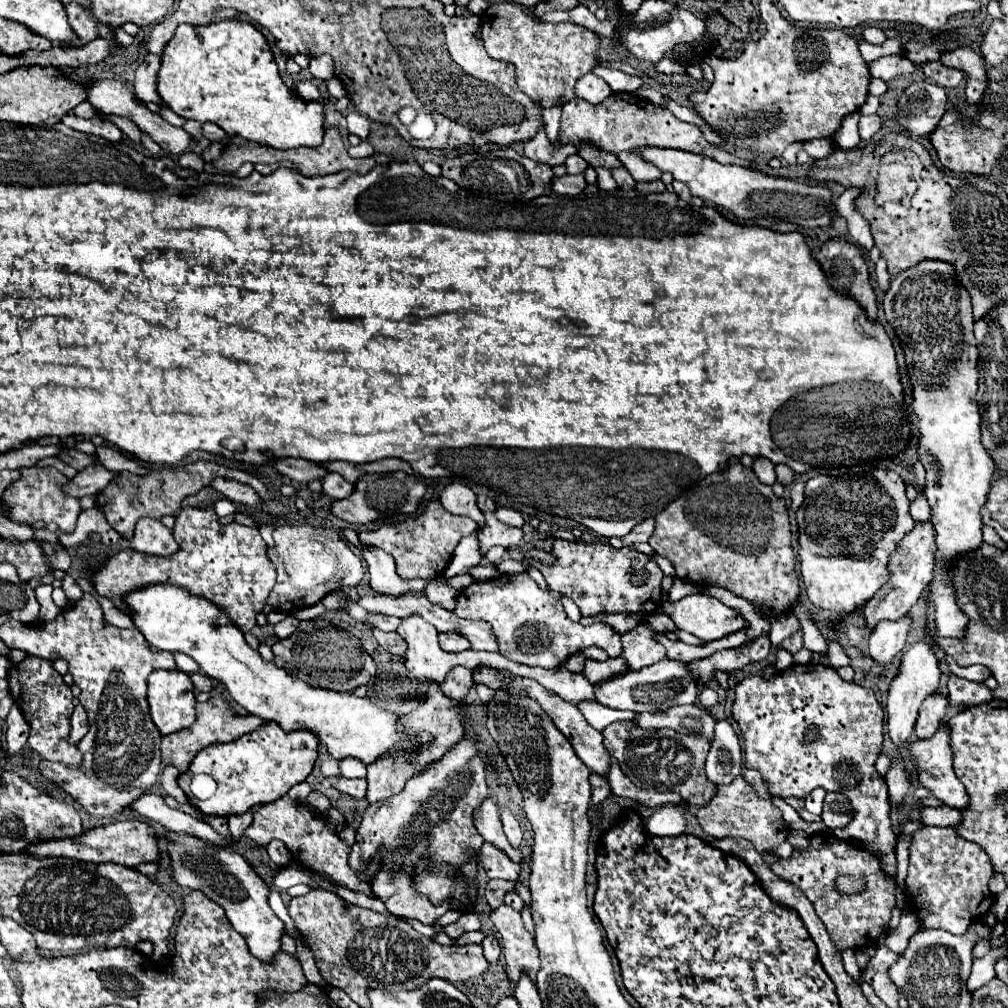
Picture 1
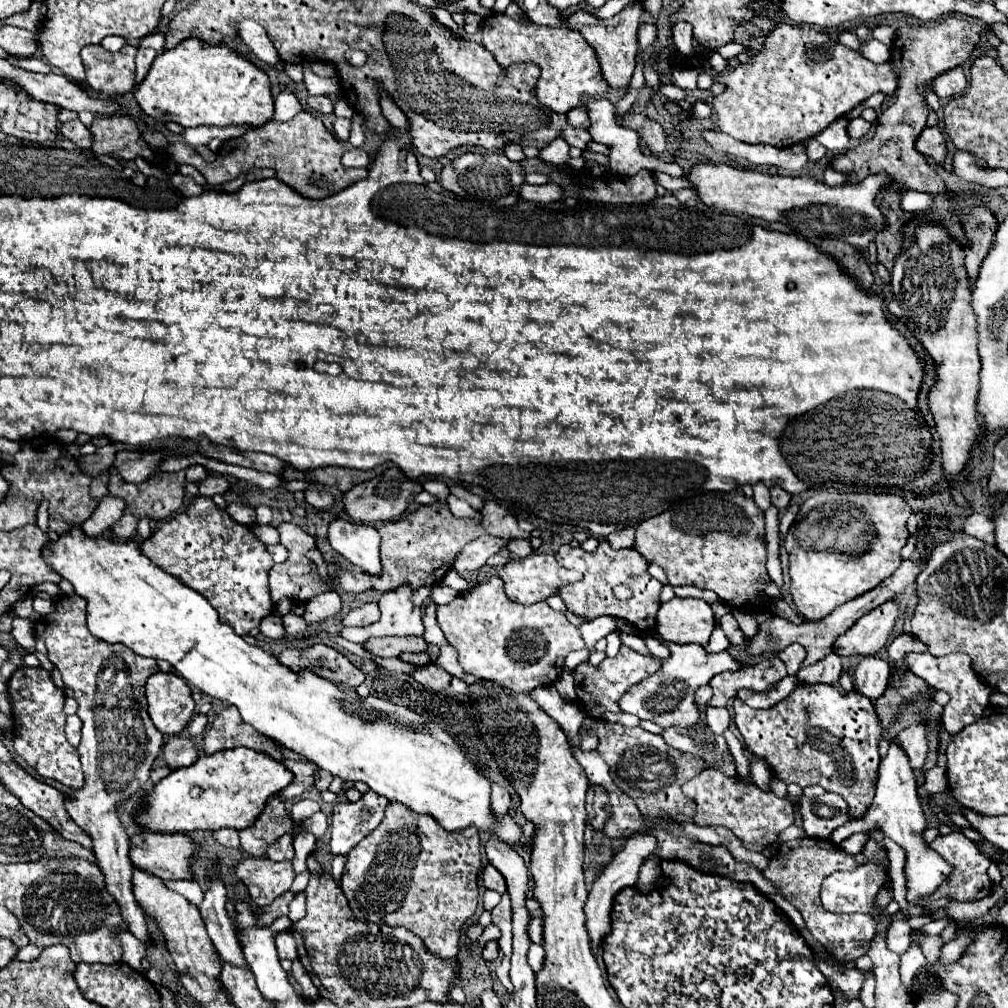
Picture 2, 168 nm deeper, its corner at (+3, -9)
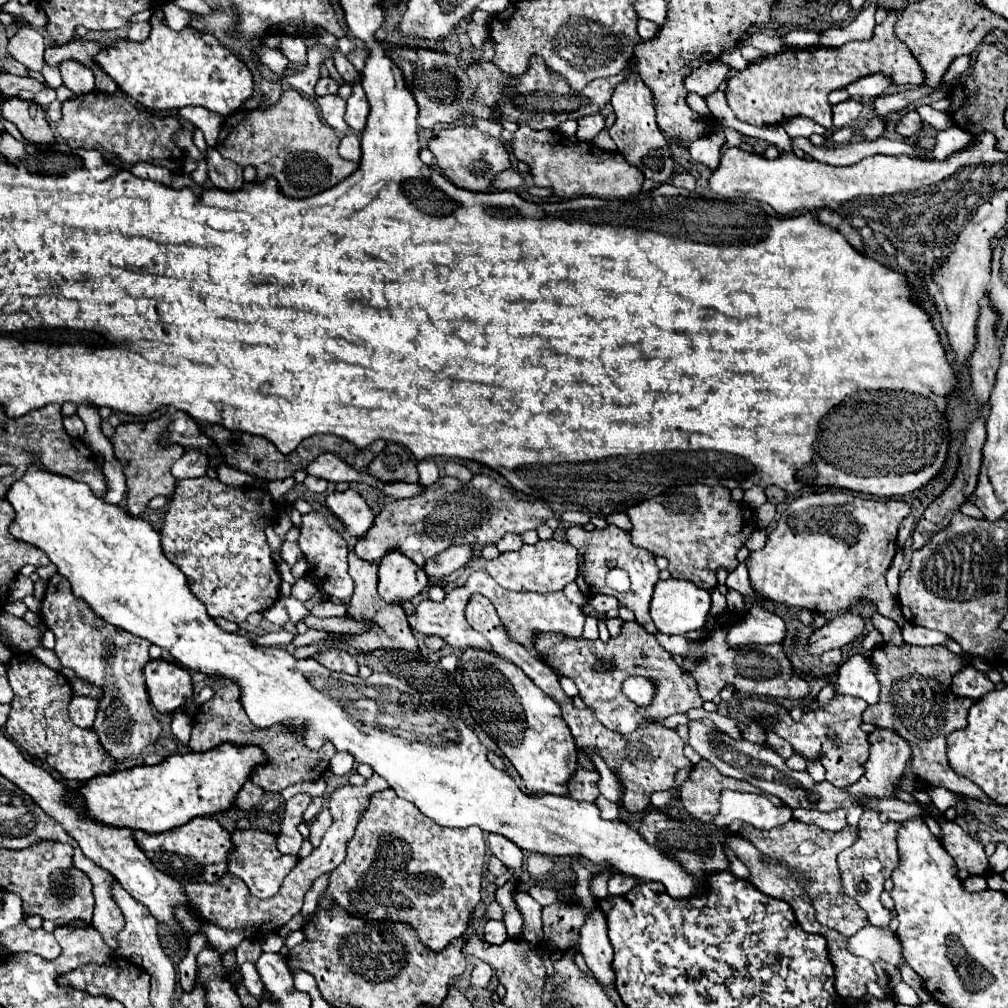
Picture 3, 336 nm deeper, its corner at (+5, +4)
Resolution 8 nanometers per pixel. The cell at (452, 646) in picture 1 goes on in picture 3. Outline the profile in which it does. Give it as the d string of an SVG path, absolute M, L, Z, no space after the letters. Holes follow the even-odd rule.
M305 617L303 623L309 627L309 629L317 629L317 631L329 631L329 633L363 633L371 627L369 621L353 621L353 619L347 619L347 617L332 617L321 619L318 617Z

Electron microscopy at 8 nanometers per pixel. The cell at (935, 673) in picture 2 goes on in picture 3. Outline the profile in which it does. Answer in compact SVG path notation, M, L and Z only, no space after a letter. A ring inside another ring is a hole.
M877 611L871 615L871 623L873 627L883 635L883 639L887 643L893 643L893 645L899 645L899 643L905 643L903 637L901 637L901 629L891 621L891 619L885 619L883 615L879 615Z

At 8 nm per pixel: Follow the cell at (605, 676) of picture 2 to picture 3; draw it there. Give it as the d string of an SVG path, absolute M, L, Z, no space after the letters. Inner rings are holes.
M625 621L621 633L611 637L607 643L585 637L563 637L561 633L539 633L539 637L535 637L535 649L543 653L543 661L551 669L569 677L579 687L581 699L611 731L631 733L643 723L659 721L675 713L687 713L689 709L703 705L703 699L697 691L697 681L689 673L683 673L673 657L659 645L659 641L645 633L637 621ZM631 675L641 675L655 683L653 705L641 707L623 695L621 685Z

